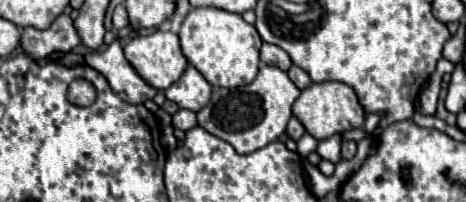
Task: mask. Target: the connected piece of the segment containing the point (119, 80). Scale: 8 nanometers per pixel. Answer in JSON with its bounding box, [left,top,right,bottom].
[85,41,155,103]

